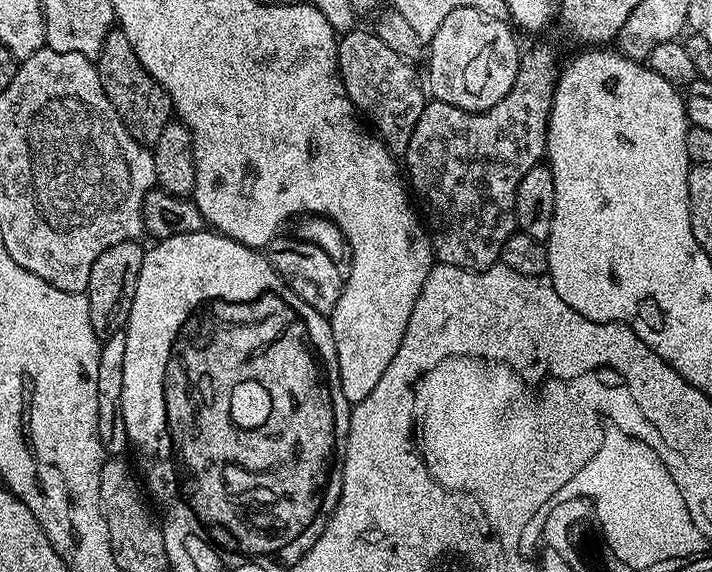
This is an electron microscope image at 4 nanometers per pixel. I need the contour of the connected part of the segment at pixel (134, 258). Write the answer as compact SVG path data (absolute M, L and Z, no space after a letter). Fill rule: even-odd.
M140 240L118 242L110 246L110 250L102 250L102 254L98 254L98 262L90 266L90 282L86 289L90 326L94 326L94 334L101 341L125 331L130 318L130 306L134 302L134 290L138 286L138 274L142 270L146 253L145 245L142 245Z

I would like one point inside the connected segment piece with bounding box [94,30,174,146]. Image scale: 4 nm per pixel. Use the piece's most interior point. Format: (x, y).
(142, 104)

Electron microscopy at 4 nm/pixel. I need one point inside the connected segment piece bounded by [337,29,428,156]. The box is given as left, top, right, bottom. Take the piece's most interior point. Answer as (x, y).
(381, 84)

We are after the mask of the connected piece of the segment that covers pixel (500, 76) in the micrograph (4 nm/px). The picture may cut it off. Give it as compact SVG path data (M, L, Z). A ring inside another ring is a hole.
M473 8L450 10L450 14L446 14L446 22L438 26L438 34L434 34L430 42L432 53L428 56L426 88L431 99L458 106L467 112L484 112L490 106L502 102L502 98L506 98L506 94L514 86L514 78L520 69L522 48L516 45L515 34L517 35L507 19L491 16Z

